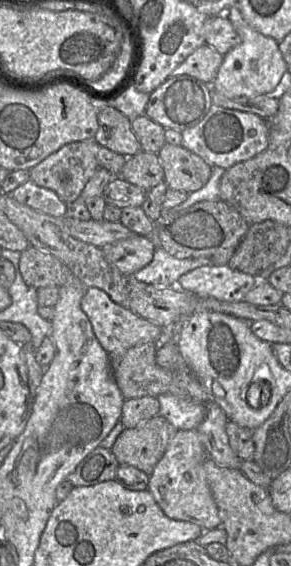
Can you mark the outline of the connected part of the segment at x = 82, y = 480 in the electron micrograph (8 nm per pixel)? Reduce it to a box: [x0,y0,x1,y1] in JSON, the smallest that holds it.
[67,447,118,486]

